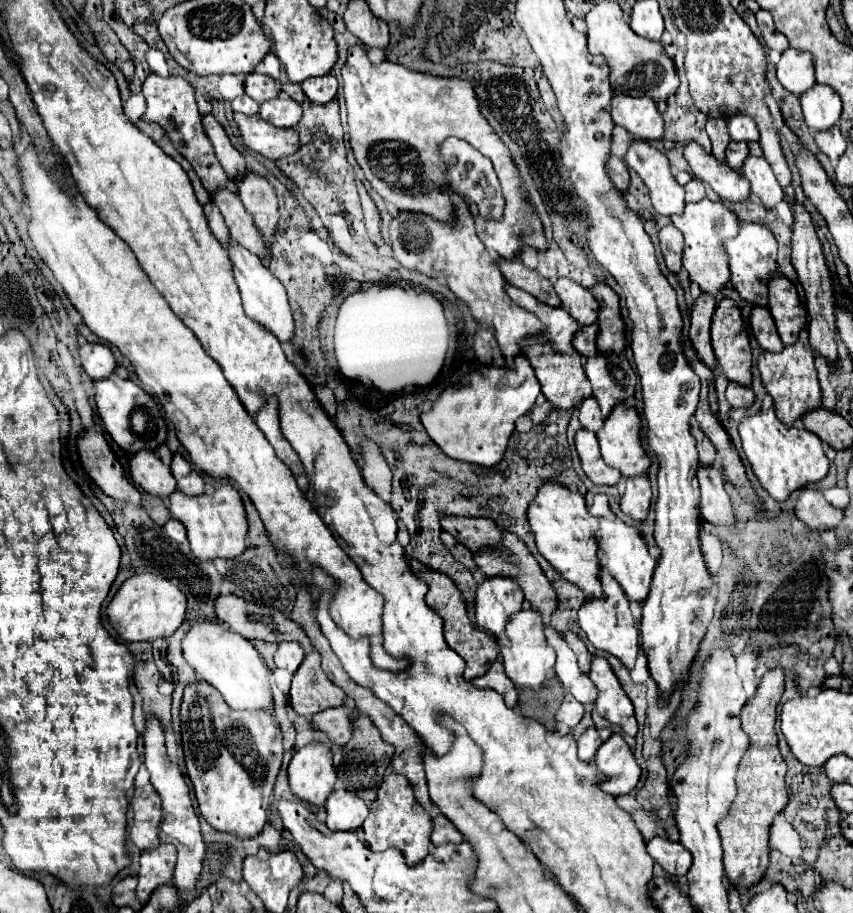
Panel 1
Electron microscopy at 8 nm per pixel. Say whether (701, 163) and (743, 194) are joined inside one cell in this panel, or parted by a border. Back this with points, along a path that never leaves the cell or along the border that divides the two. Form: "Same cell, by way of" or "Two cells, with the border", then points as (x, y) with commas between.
Same cell, by way of (719, 175)

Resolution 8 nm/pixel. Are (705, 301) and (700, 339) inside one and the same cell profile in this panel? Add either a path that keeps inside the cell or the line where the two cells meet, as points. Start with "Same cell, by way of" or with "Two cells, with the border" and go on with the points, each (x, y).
Same cell, by way of (701, 338)

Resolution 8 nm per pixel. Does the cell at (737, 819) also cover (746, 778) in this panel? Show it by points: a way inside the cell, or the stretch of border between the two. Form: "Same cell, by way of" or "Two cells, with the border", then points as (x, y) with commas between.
Same cell, by way of (741, 797)

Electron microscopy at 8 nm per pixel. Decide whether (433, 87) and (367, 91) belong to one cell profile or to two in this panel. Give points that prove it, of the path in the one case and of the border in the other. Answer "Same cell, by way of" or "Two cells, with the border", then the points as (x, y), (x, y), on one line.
Same cell, by way of (400, 81)

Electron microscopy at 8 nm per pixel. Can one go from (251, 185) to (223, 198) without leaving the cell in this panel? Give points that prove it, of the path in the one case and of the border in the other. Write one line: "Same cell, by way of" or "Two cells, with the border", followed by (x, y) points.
Two cells, with the border (237, 193), (246, 212), (252, 216), (255, 227), (262, 235), (262, 240), (266, 243), (268, 250)

